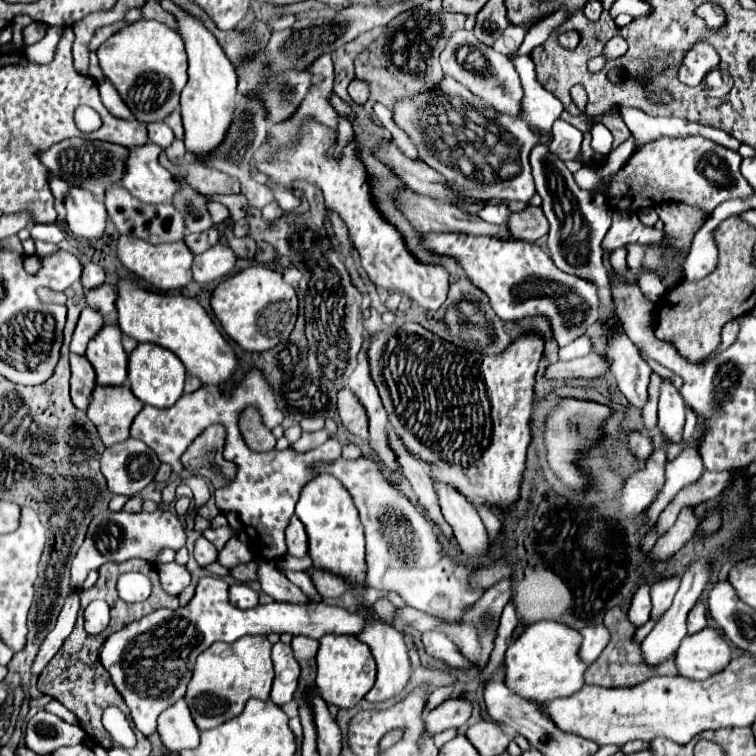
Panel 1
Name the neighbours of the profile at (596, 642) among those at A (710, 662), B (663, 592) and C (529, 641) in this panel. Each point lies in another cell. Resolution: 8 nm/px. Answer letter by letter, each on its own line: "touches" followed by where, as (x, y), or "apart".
A: apart
B: apart
C: touches (580, 647)

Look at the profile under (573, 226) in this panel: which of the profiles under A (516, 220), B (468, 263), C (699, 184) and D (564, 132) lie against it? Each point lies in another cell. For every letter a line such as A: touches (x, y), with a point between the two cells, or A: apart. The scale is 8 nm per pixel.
A: touches (546, 219)
B: touches (582, 278)
C: touches (605, 199)
D: touches (553, 152)

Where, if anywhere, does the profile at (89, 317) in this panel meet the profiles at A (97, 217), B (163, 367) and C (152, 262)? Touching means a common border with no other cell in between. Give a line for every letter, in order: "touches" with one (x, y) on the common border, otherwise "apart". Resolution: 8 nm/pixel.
A: apart
B: apart
C: apart

